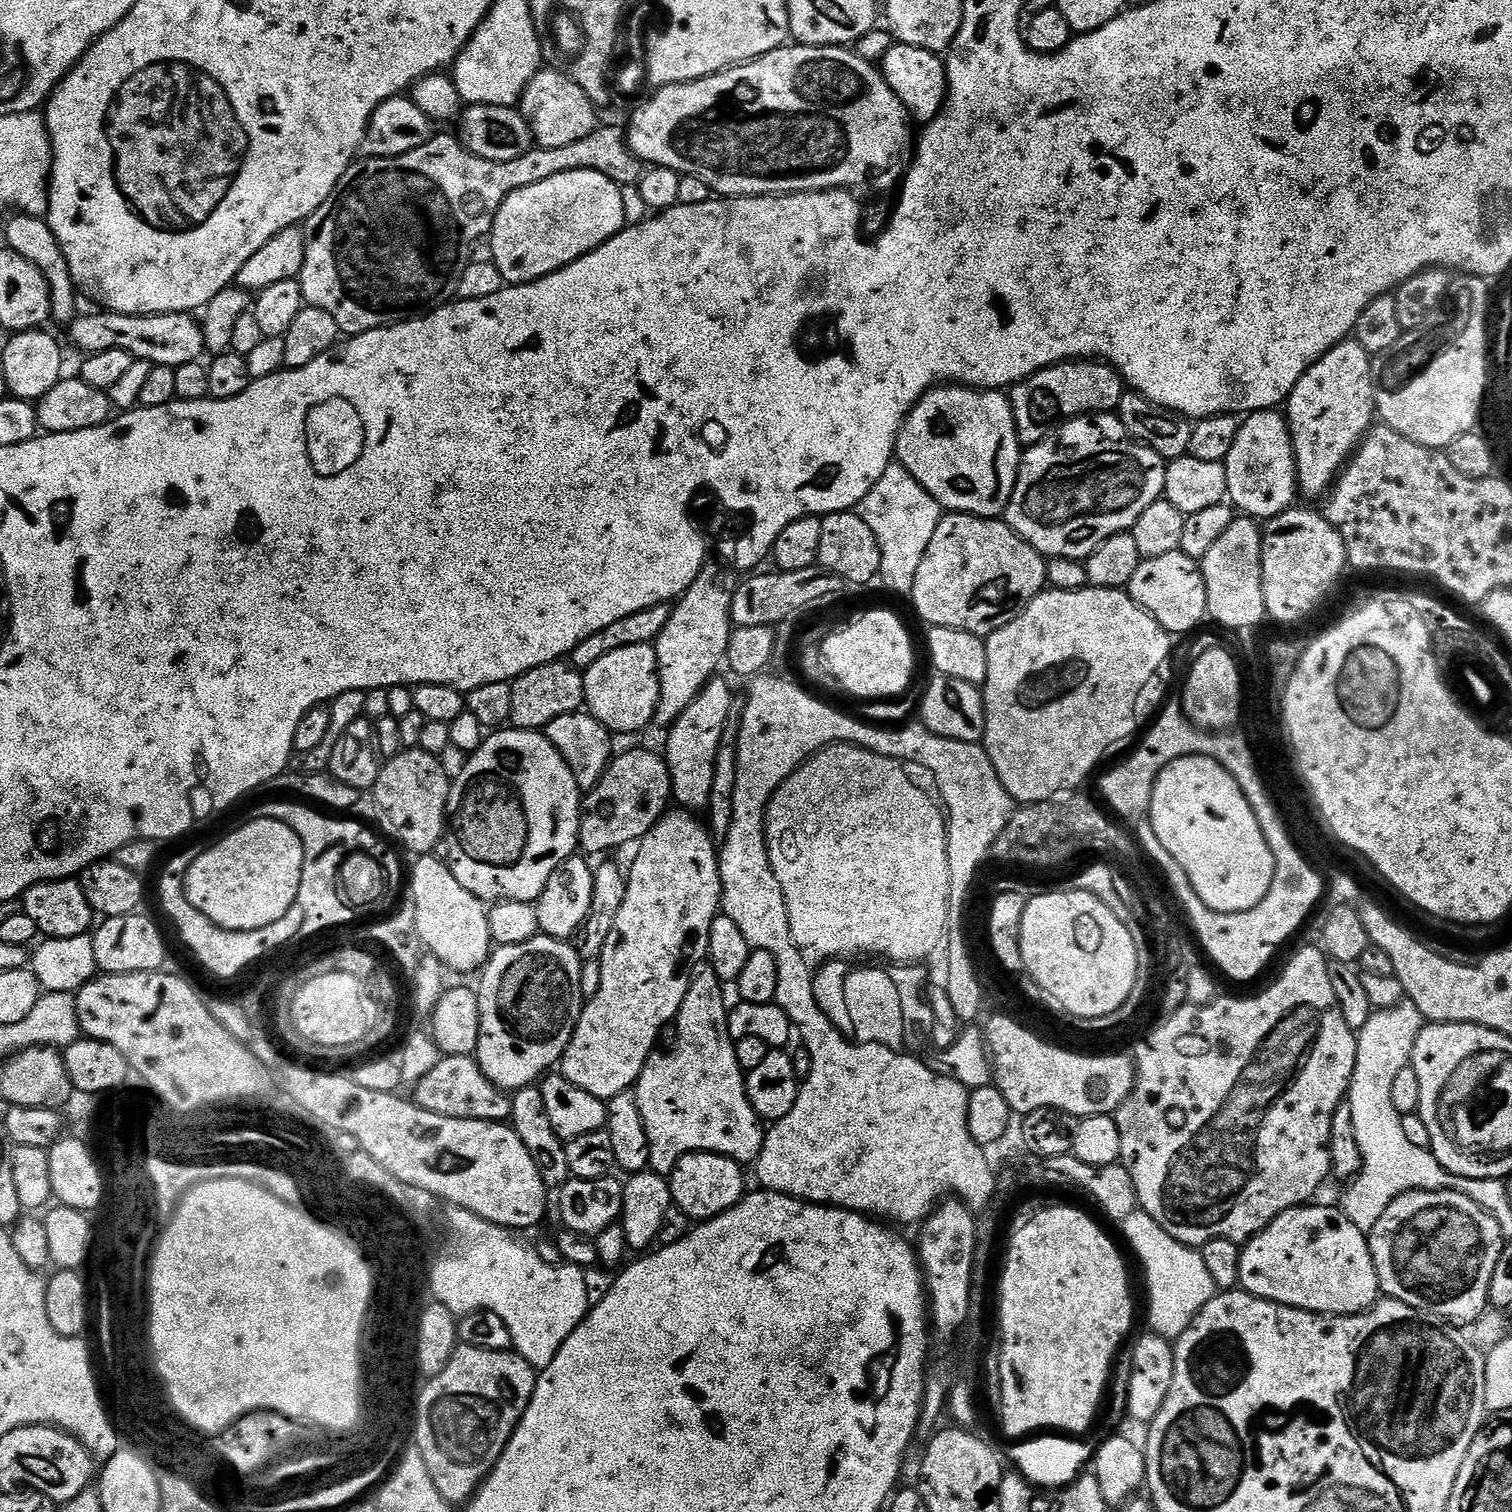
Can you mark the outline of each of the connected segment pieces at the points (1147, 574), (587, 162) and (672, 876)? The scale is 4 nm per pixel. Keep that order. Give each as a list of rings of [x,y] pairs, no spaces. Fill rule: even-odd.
[[[1184,552],[1141,560],[1126,591],[1129,598],[1138,602],[1138,606],[1142,606],[1142,610],[1151,614],[1173,637],[1184,636],[1194,631],[1203,620],[1209,619],[1206,578],[1201,561],[1190,558]]]
[[[597,126],[586,138],[570,146],[532,147],[514,162],[490,162],[469,152],[455,135],[433,135],[418,150],[390,158],[357,159],[342,174],[336,189],[303,225],[306,262],[298,277],[307,307],[326,310],[338,322],[345,337],[401,324],[423,316],[433,308],[453,303],[456,291],[474,260],[474,249],[491,233],[492,223],[514,190],[546,182],[554,174],[594,170],[621,186],[639,185],[642,162],[632,153],[623,127]]]
[[[669,810],[660,817],[660,821],[635,845],[636,857],[632,860],[632,869],[629,867],[626,872],[628,885],[626,886],[626,898],[622,902],[622,910],[618,910],[618,918],[614,918],[614,930],[610,930],[610,938],[606,938],[606,946],[601,950],[598,963],[602,982],[598,986],[598,994],[594,994],[592,1000],[587,1001],[584,1010],[580,1014],[580,1021],[576,1024],[574,1034],[570,1038],[570,1046],[564,1052],[564,1058],[560,1061],[558,1068],[578,1090],[586,1090],[586,1094],[594,1094],[594,1098],[605,1102],[613,1100],[618,1094],[629,1091],[635,1085],[636,1079],[640,1077],[640,1072],[644,1069],[644,1063],[648,1057],[653,1055],[656,1039],[660,1036],[660,1031],[664,1027],[671,1025],[680,1012],[682,1002],[692,985],[692,977],[696,975],[698,969],[705,963],[708,955],[708,943],[710,942],[710,926],[714,918],[721,911],[722,882],[720,881],[720,858],[718,855],[717,841],[712,839],[711,831],[699,815],[688,810]]]

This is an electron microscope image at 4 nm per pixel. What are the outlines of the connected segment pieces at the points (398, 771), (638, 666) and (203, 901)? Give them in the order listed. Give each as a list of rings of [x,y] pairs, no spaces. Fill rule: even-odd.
[[[404,750],[381,767],[374,789],[376,804],[384,811],[394,835],[404,848],[415,854],[432,854],[436,843],[446,836],[448,818],[448,790],[450,776],[444,773],[441,761],[429,752]]]
[[[639,644],[638,646],[622,646],[622,650],[614,650],[606,654],[606,658],[598,658],[594,666],[590,666],[583,673],[584,678],[584,702],[587,711],[602,726],[606,726],[613,734],[619,732],[640,732],[649,723],[656,719],[656,707],[660,697],[660,671],[658,670],[658,658],[652,644]]]
[[[277,818],[270,820],[252,820],[241,826],[237,832],[229,834],[225,840],[217,842],[213,848],[208,848],[197,855],[190,870],[184,875],[184,893],[194,906],[210,922],[231,932],[257,932],[259,928],[268,928],[278,922],[283,916],[289,915],[297,907],[296,899],[302,882],[304,867],[304,843]]]

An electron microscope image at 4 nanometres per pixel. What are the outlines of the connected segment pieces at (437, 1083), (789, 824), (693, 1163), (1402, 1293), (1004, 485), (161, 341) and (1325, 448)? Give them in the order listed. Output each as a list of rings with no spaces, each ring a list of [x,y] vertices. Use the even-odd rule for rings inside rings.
[[[475,1055],[470,1056],[444,1056],[414,1086],[414,1103],[428,1112],[433,1112],[446,1118],[466,1118],[467,1120],[481,1120],[503,1124],[512,1118],[512,1096],[496,1088],[482,1074]]]
[[[835,743],[817,752],[815,756],[805,760],[804,763],[780,785],[778,791],[772,796],[772,801],[768,804],[768,815],[764,822],[764,837],[768,843],[769,856],[771,862],[776,864],[776,876],[780,876],[780,884],[784,884],[784,896],[788,896],[788,910],[792,912],[792,934],[796,935],[796,940],[800,940],[800,944],[804,944],[806,954],[810,954],[813,960],[817,960],[819,957],[837,960],[841,958],[841,953],[850,954],[851,952],[858,951],[874,951],[875,953],[884,952],[884,961],[892,961],[901,966],[907,966],[907,964],[919,965],[924,961],[924,952],[932,952],[932,944],[936,944],[936,940],[940,940],[940,928],[944,928],[944,904],[948,904],[948,879],[952,877],[948,872],[950,862],[944,861],[944,852],[948,848],[946,816],[937,804],[937,801],[935,799],[932,801],[922,789],[918,788],[903,768],[905,767],[901,764],[901,761],[891,760],[888,756],[879,756],[876,752],[871,752],[870,749]]]
[[[688,1152],[672,1166],[670,1183],[673,1205],[678,1209],[679,1215],[689,1221],[713,1220],[744,1199],[744,1172],[745,1169],[730,1156],[719,1156],[717,1152]]]
[[[1454,1191],[1404,1193],[1386,1206],[1382,1218],[1378,1218],[1367,1237],[1380,1290],[1387,1299],[1402,1302],[1421,1314],[1433,1312],[1445,1320],[1445,1325],[1470,1326],[1483,1312],[1489,1311],[1490,1278],[1494,1278],[1494,1266],[1498,1266],[1506,1237],[1496,1219],[1483,1212],[1478,1202],[1466,1198],[1466,1194]]]
[[[941,386],[931,388],[912,408],[912,412],[904,419],[904,425],[899,434],[896,435],[895,459],[908,471],[914,479],[921,484],[937,502],[942,509],[952,514],[963,514],[966,516],[982,516],[985,518],[1000,518],[1008,511],[1008,503],[1014,494],[1016,479],[1020,473],[1020,458],[1022,445],[1020,435],[1016,432],[1016,419],[1012,413],[1012,401],[1003,391],[985,390],[982,388],[965,388],[963,386]]]
[[[96,310],[93,316],[84,316],[84,314],[77,315],[76,319],[70,325],[72,331],[72,344],[80,351],[80,354],[91,354],[93,352],[101,352],[102,350],[126,350],[133,358],[137,360],[148,360],[153,366],[161,364],[162,366],[170,366],[177,368],[183,364],[195,364],[201,359],[200,355],[205,355],[206,349],[204,346],[204,330],[201,321],[195,315],[186,312],[160,312],[156,316],[127,316],[121,312],[109,312],[107,310]]]
[[[1354,338],[1334,345],[1314,366],[1310,366],[1310,370],[1306,370],[1306,374],[1302,374],[1288,395],[1287,408],[1299,495],[1323,497],[1336,483],[1341,468],[1359,448],[1378,416],[1374,364],[1368,352],[1362,350]]]

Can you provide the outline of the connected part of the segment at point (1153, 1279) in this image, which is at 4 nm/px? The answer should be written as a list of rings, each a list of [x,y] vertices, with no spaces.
[[[1143,1210],[1130,1214],[1122,1222],[1124,1236],[1130,1247],[1136,1251],[1140,1264],[1144,1267],[1144,1276],[1148,1279],[1148,1324],[1153,1333],[1164,1336],[1169,1342],[1175,1341],[1194,1322],[1194,1318],[1217,1295],[1214,1278],[1206,1270],[1206,1262],[1202,1262],[1199,1251],[1180,1244],[1154,1218],[1150,1218]]]

